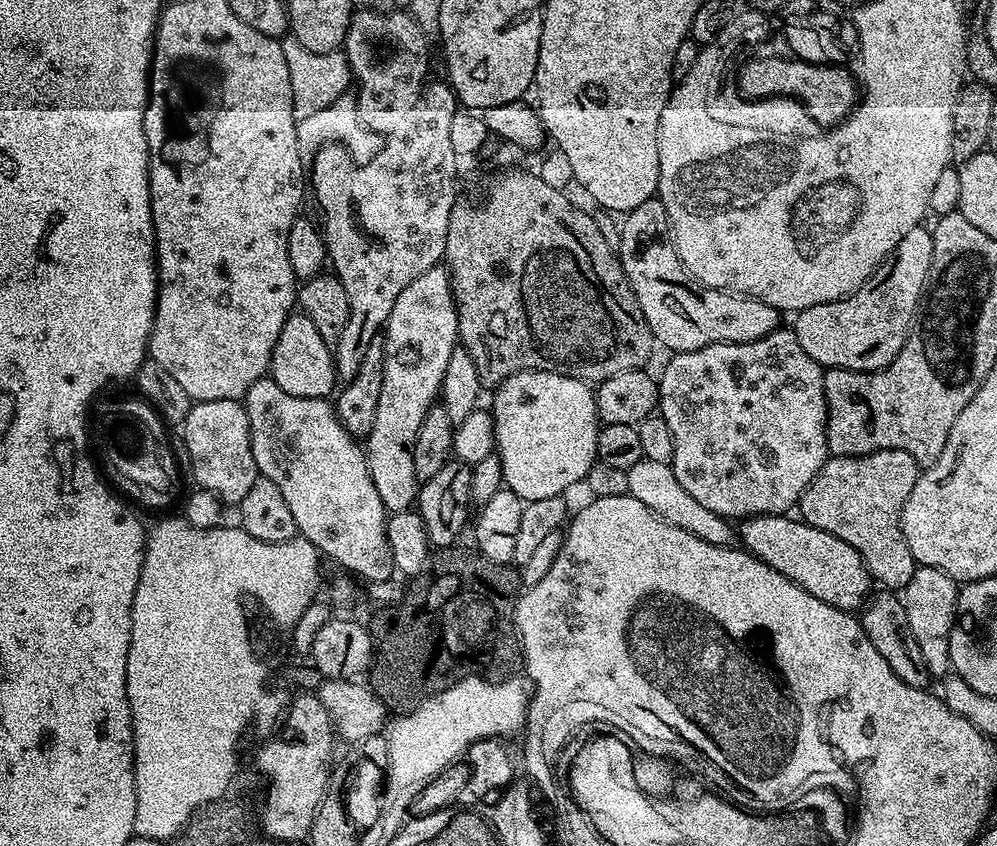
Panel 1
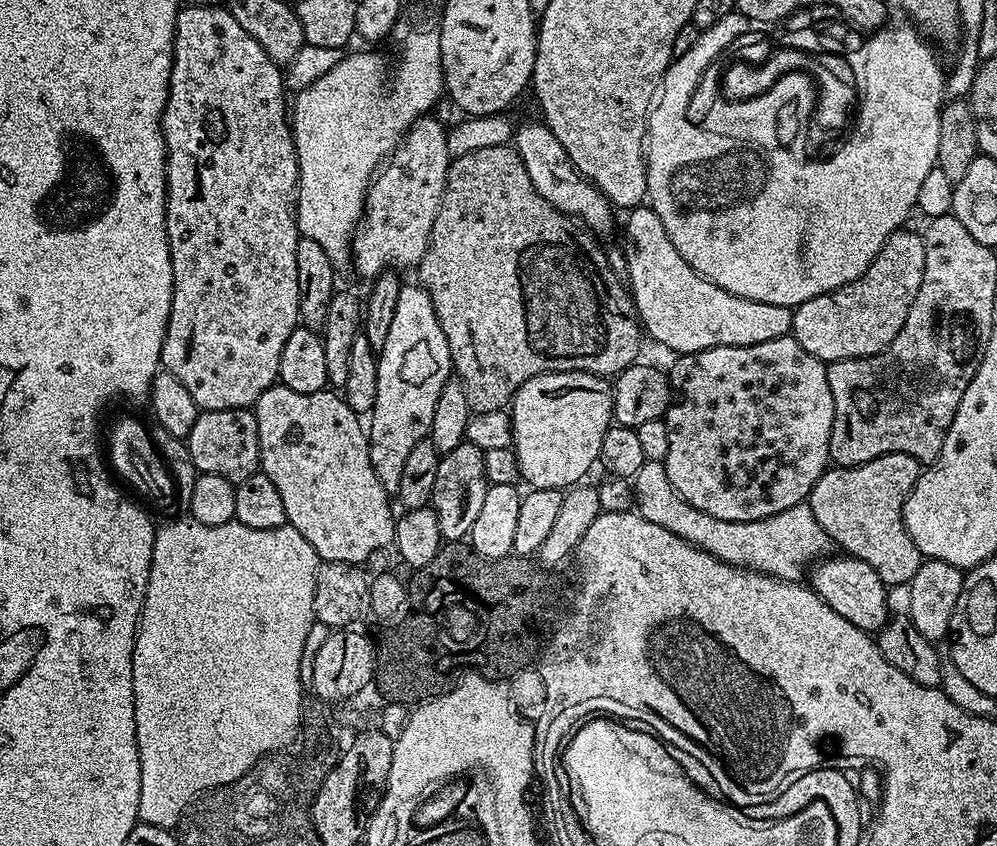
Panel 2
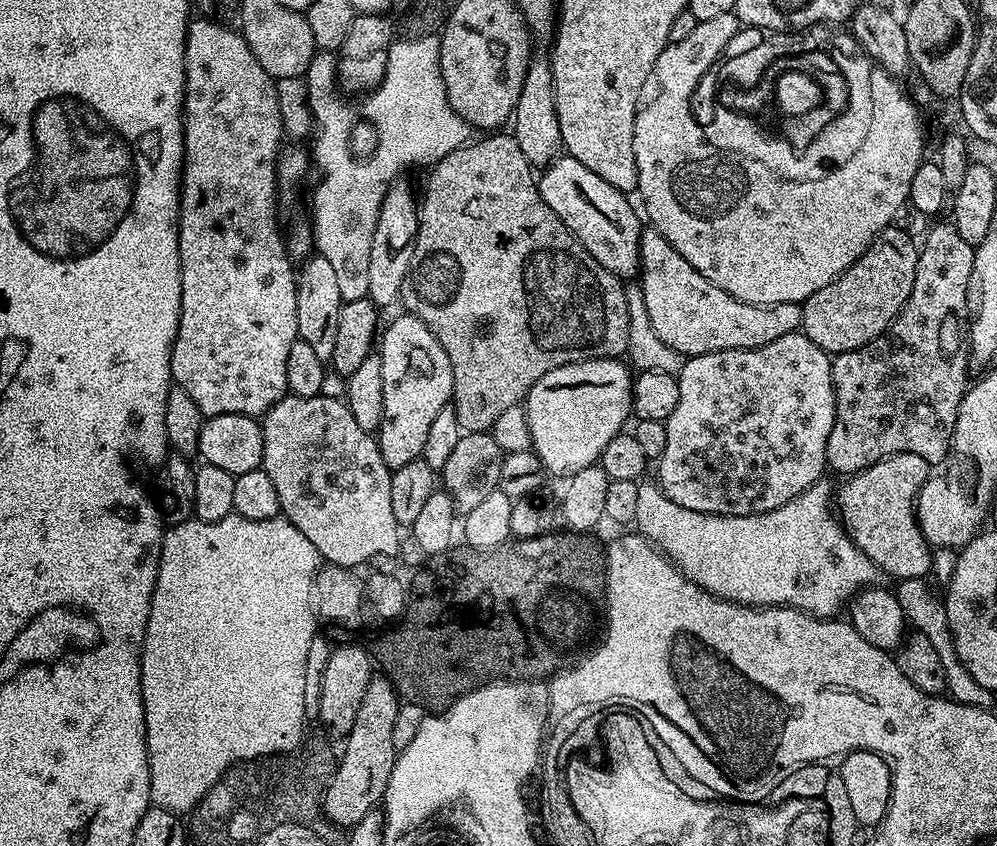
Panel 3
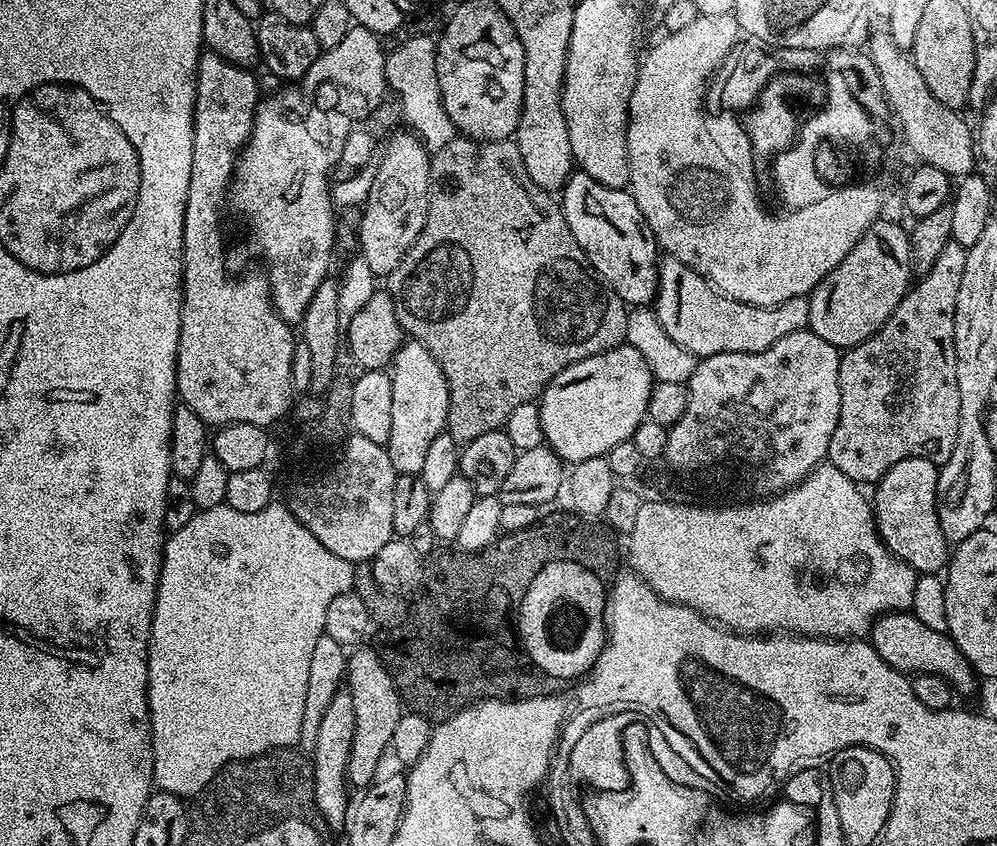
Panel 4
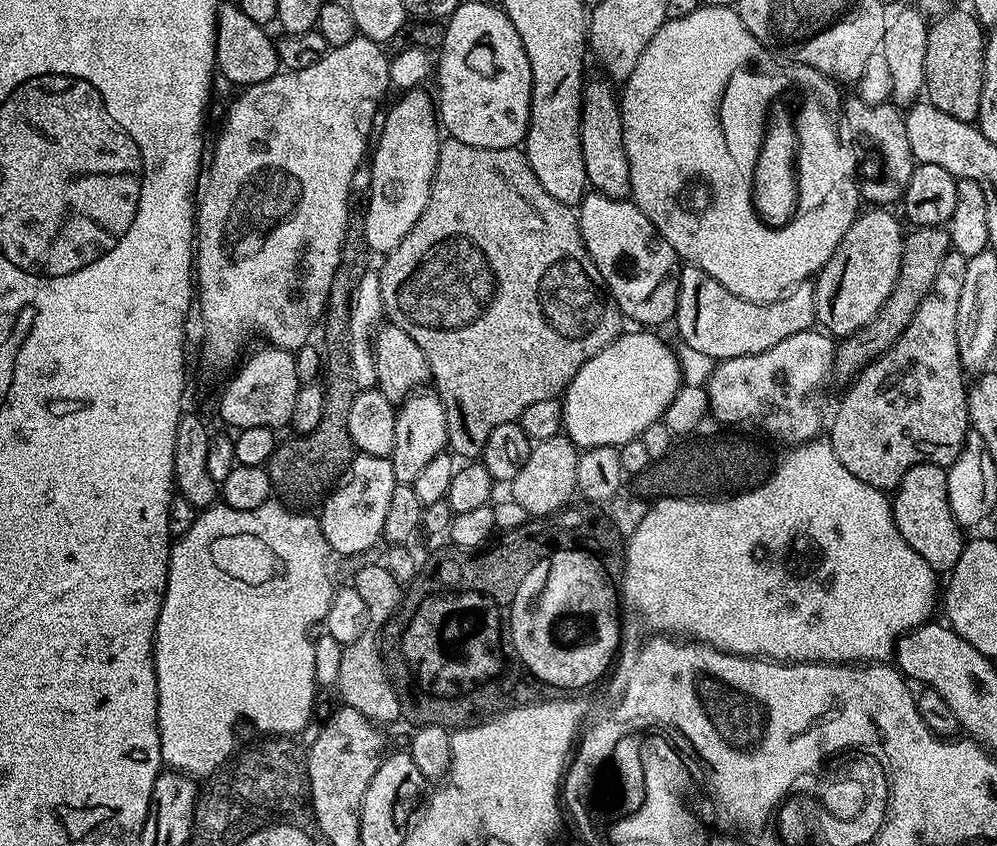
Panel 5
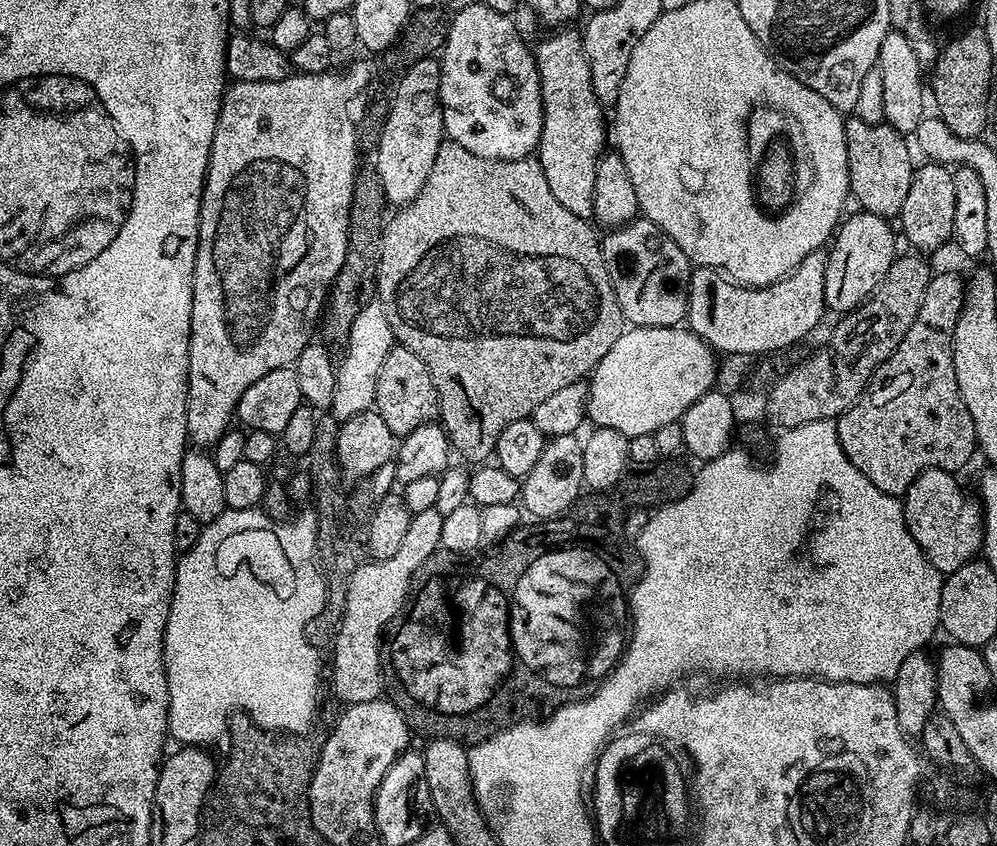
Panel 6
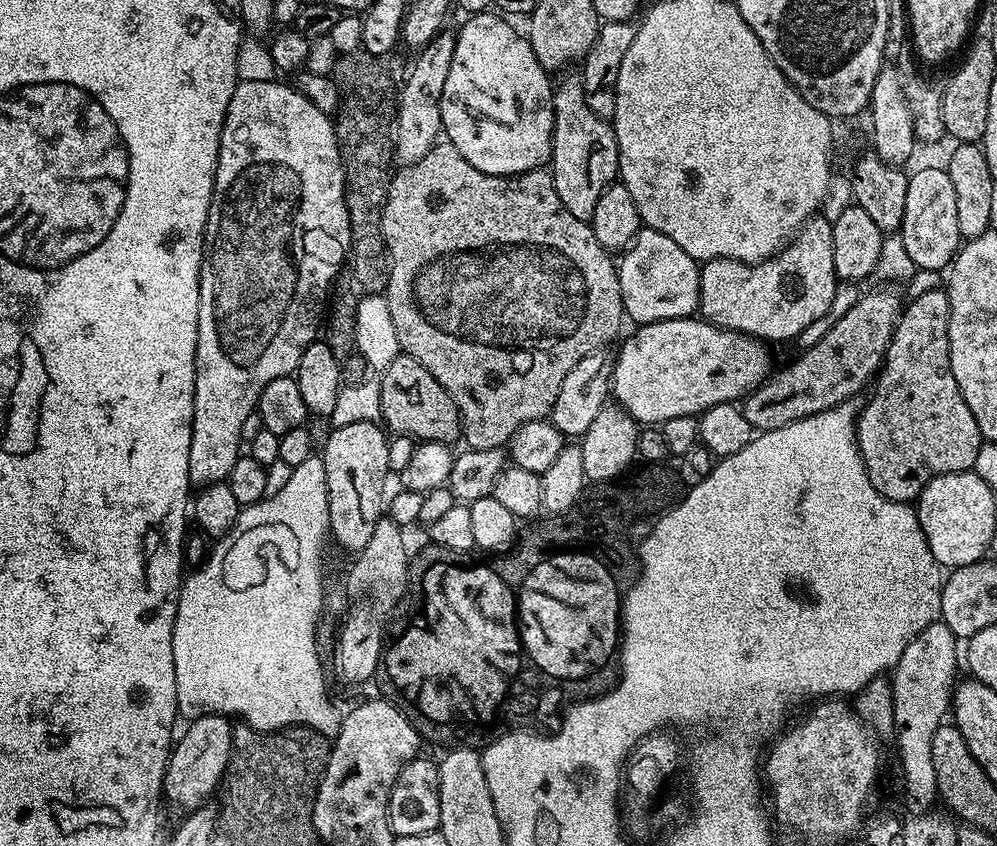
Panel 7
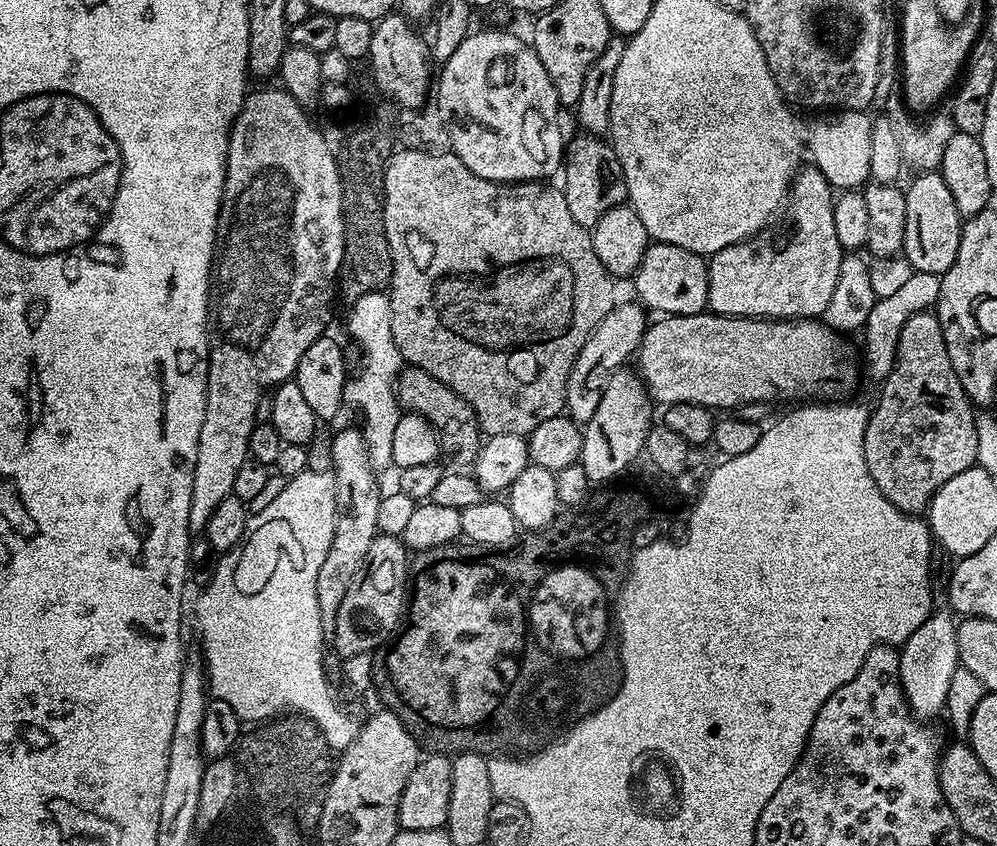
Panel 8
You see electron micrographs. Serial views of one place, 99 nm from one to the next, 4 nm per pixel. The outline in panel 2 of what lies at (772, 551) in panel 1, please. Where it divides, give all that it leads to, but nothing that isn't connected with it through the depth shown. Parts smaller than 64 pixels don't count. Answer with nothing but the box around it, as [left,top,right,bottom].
[810,554,890,634]

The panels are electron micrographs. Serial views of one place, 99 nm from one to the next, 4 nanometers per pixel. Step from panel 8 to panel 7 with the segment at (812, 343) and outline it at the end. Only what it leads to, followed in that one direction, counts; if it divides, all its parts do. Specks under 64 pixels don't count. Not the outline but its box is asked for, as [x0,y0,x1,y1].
[610,318,773,426]

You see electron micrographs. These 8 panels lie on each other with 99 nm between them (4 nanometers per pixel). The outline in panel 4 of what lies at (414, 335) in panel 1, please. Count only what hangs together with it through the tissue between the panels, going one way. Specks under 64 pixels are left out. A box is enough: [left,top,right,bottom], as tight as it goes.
[387,339,448,476]

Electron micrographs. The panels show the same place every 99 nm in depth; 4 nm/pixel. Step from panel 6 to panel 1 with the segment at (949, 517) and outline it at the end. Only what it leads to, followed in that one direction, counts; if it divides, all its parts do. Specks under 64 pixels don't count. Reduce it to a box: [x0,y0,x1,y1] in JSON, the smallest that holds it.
[799,450,918,590]

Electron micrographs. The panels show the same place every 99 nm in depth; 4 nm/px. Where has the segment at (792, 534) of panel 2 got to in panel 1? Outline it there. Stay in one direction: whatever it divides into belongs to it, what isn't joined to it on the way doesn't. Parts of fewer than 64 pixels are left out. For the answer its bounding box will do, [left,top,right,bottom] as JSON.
[627,459,733,546]

